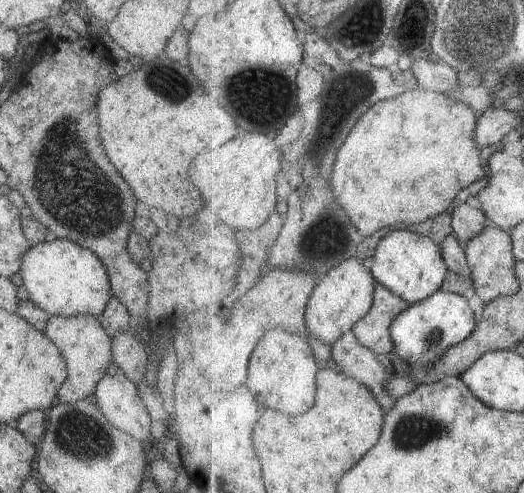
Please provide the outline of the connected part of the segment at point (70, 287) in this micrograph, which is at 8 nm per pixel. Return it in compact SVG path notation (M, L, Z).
M68 239L43 240L30 246L23 254L18 272L28 299L48 316L99 317L111 297L108 275L101 261L91 251Z

